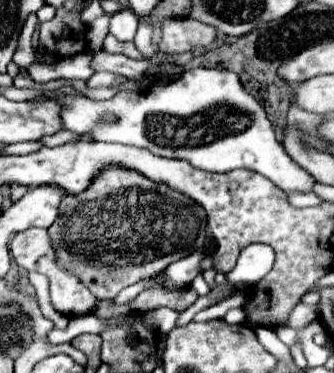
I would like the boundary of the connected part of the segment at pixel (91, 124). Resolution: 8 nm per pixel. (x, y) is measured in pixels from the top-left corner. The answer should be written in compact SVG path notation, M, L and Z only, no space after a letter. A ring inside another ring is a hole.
M200 67L184 71L178 81L166 87L152 87L136 93L120 91L108 101L92 101L84 95L30 99L30 103L40 101L54 101L60 105L60 119L66 131L78 135L92 131L96 141L144 147L154 155L184 159L190 165L212 173L228 173L240 167L250 169L268 177L286 193L310 193L316 185L314 177L310 177L310 173L306 173L306 169L302 169L276 141L272 123L262 105L244 91L238 75L232 71ZM102 113L114 113L118 121L112 125L98 125Z

